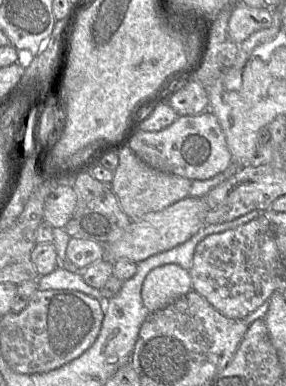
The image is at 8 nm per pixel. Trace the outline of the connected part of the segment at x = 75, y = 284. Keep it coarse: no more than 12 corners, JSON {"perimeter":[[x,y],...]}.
{"perimeter":[[57,267],[39,276],[39,290],[77,290],[100,301],[109,299],[88,285],[80,273]]}

